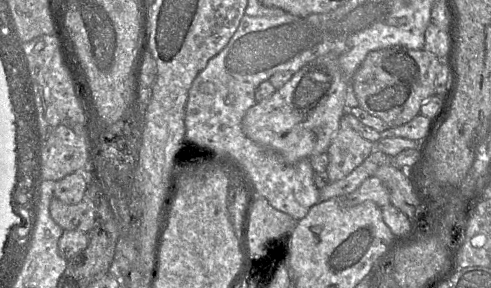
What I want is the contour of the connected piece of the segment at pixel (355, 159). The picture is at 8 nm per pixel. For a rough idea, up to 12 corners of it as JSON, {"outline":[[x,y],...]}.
{"outline":[[341,118],[328,149],[331,182],[375,150]]}

